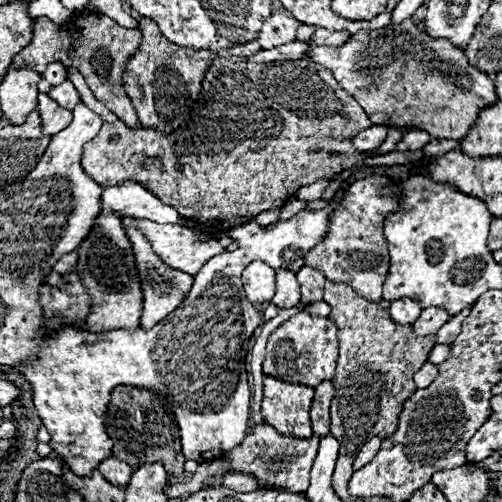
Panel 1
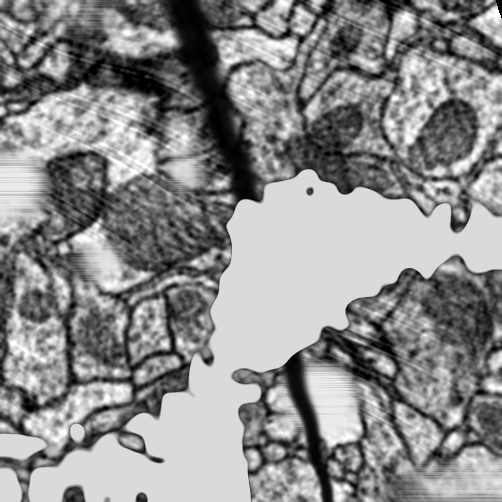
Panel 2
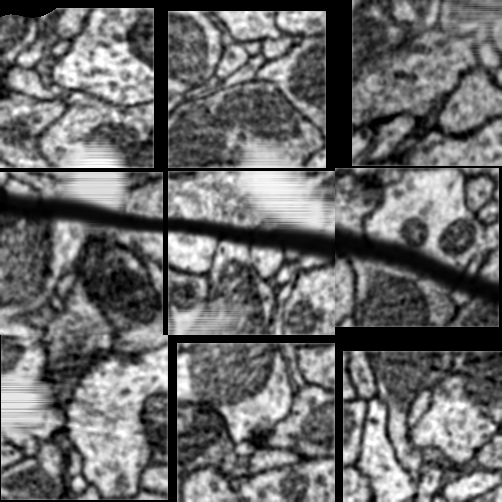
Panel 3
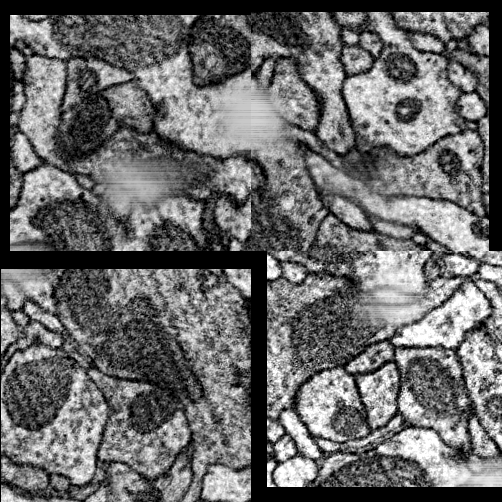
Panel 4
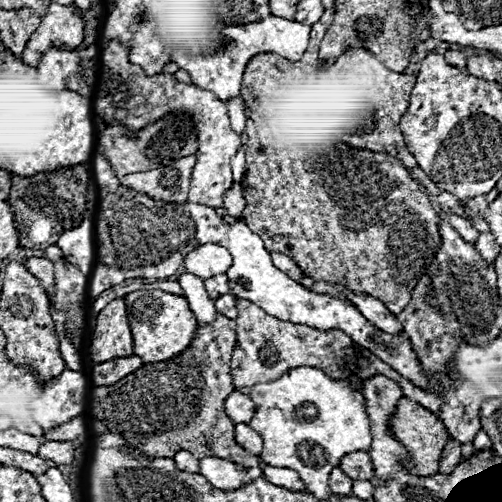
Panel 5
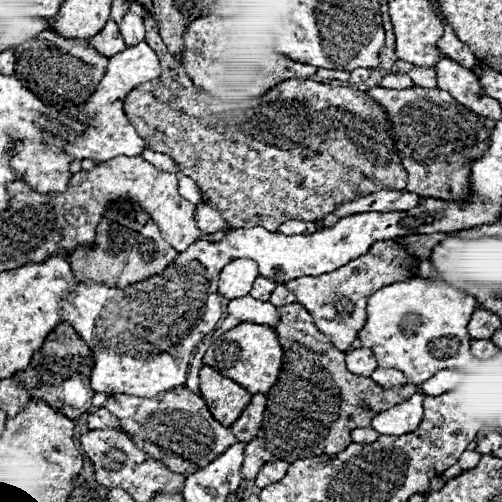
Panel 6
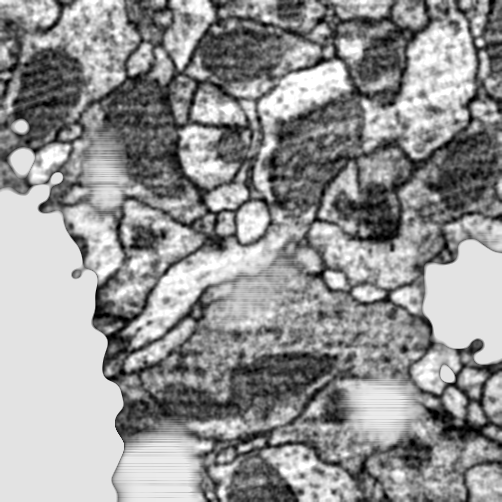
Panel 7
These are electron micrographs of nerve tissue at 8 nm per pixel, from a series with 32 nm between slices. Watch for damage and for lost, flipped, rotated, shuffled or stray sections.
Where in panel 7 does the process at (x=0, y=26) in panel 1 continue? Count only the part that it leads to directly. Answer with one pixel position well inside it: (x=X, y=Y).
(x=489, y=497)

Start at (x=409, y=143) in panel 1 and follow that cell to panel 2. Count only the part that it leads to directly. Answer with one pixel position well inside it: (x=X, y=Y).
(x=382, y=363)

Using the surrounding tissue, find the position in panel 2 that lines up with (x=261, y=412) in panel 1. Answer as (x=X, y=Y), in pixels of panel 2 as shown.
(x=135, y=302)

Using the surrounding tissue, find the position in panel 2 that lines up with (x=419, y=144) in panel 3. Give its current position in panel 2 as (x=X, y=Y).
(x=374, y=383)

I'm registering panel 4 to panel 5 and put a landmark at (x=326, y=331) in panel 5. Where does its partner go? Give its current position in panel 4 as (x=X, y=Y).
(x=396, y=190)

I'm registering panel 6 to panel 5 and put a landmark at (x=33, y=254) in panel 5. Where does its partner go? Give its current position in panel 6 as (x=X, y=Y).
(x=88, y=413)

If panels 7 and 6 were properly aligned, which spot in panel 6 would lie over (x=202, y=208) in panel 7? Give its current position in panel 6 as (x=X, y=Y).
(x=277, y=311)

